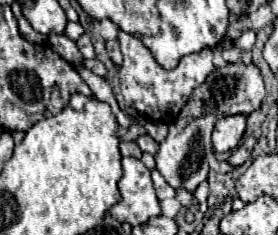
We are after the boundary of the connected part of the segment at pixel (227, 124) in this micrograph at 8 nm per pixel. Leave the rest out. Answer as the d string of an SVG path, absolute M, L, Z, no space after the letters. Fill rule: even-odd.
M234 114L234 116L224 116L216 122L214 132L212 132L212 144L216 152L228 152L234 150L244 134L246 128L246 116L244 114Z

